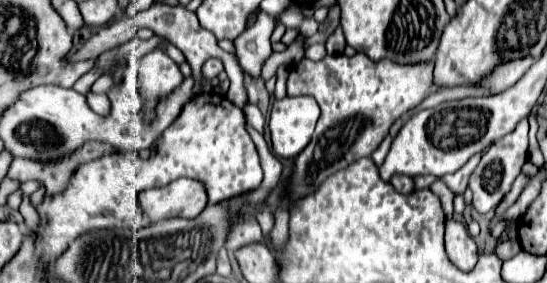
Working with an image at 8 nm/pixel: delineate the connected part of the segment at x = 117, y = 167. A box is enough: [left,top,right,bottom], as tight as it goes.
[37,91,263,261]

